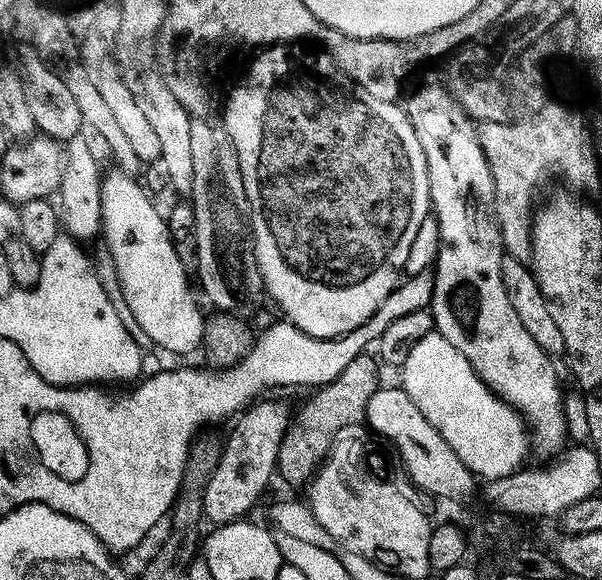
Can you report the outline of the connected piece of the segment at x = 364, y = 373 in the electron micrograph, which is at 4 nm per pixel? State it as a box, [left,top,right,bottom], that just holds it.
[275,352,381,482]

